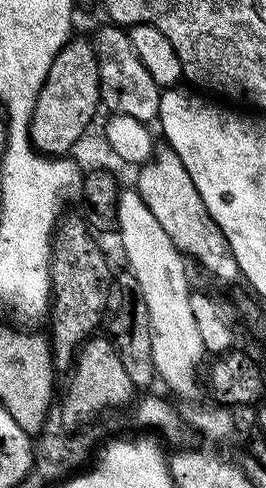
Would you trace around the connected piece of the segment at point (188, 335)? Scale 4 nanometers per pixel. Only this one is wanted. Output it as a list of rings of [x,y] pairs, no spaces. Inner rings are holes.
[[[125,187],[119,198],[120,201],[116,207],[116,228],[118,233],[120,232],[120,244],[124,247],[124,256],[128,259],[127,271],[136,279],[136,286],[146,302],[150,322],[150,346],[154,350],[157,377],[161,381],[164,379],[164,384],[170,391],[177,392],[180,396],[192,396],[196,392],[196,375],[199,372],[201,375],[206,353],[202,346],[202,338],[198,334],[198,325],[194,322],[194,313],[190,311],[193,289],[188,288],[188,268],[184,265],[185,257],[171,241],[169,234],[163,230],[158,219],[151,214],[135,187]]]

